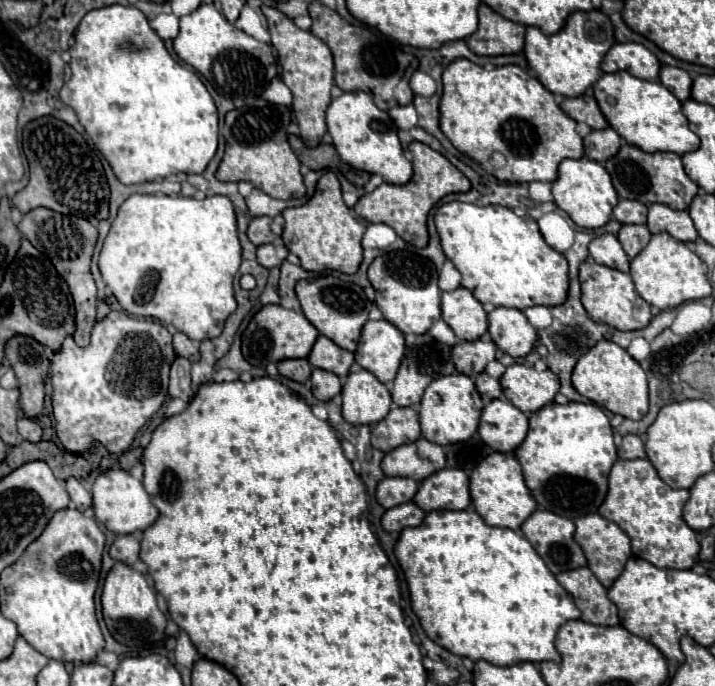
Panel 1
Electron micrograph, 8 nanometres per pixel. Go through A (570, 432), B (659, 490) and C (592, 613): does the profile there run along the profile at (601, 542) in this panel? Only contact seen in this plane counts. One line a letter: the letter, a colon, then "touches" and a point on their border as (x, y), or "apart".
A: touches (585, 515)
B: touches (619, 527)
C: touches (596, 576)

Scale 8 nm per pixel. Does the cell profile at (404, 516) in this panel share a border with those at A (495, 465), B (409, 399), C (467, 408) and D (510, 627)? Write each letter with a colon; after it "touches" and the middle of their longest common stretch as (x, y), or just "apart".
A: apart
B: apart
C: apart
D: touches (414, 526)

